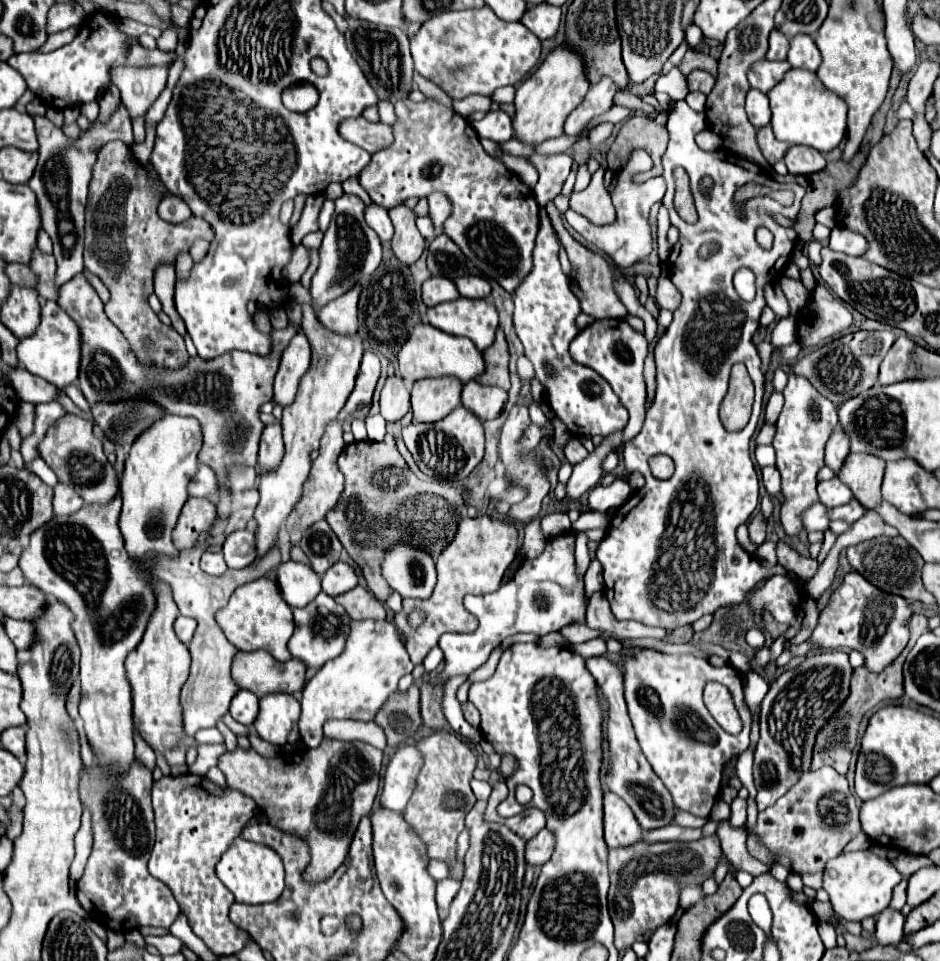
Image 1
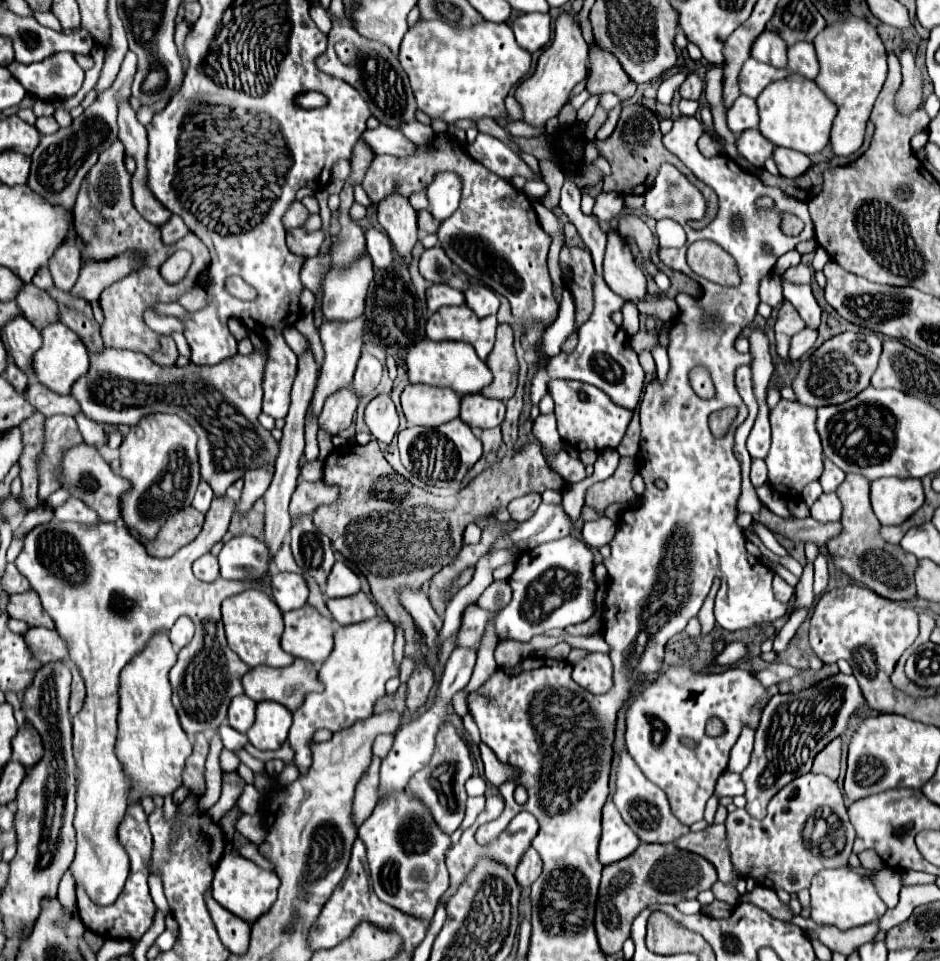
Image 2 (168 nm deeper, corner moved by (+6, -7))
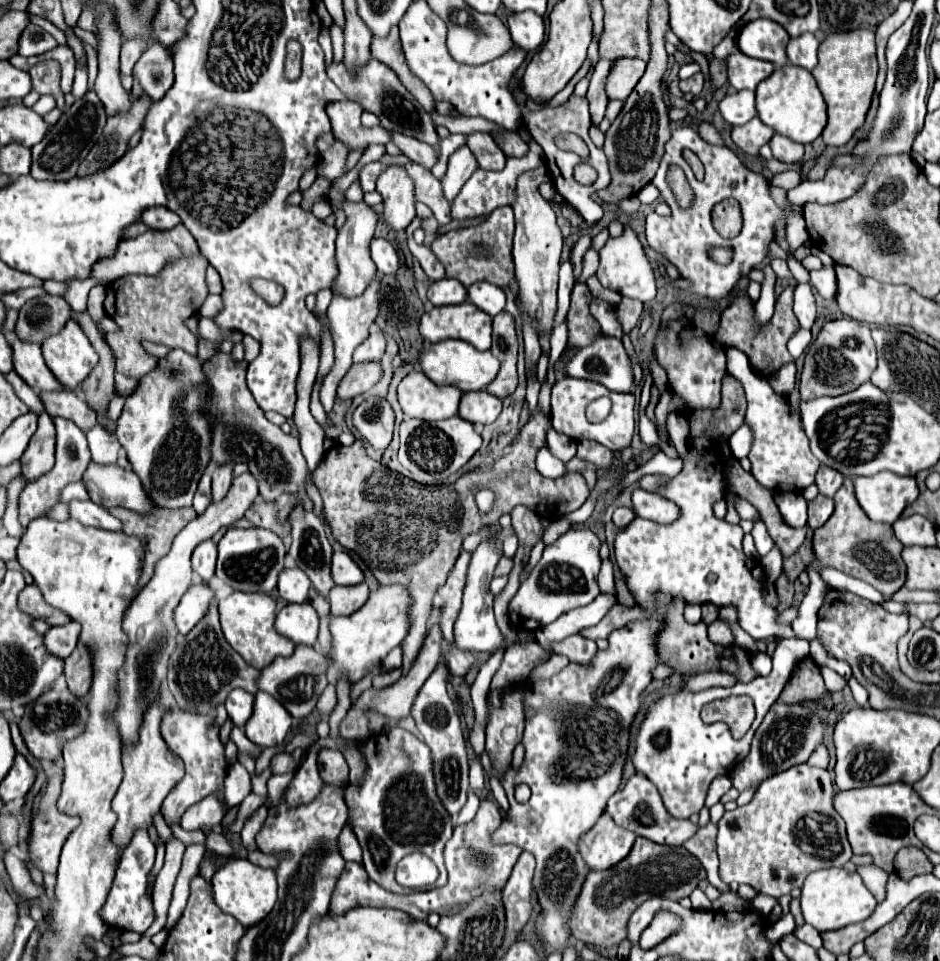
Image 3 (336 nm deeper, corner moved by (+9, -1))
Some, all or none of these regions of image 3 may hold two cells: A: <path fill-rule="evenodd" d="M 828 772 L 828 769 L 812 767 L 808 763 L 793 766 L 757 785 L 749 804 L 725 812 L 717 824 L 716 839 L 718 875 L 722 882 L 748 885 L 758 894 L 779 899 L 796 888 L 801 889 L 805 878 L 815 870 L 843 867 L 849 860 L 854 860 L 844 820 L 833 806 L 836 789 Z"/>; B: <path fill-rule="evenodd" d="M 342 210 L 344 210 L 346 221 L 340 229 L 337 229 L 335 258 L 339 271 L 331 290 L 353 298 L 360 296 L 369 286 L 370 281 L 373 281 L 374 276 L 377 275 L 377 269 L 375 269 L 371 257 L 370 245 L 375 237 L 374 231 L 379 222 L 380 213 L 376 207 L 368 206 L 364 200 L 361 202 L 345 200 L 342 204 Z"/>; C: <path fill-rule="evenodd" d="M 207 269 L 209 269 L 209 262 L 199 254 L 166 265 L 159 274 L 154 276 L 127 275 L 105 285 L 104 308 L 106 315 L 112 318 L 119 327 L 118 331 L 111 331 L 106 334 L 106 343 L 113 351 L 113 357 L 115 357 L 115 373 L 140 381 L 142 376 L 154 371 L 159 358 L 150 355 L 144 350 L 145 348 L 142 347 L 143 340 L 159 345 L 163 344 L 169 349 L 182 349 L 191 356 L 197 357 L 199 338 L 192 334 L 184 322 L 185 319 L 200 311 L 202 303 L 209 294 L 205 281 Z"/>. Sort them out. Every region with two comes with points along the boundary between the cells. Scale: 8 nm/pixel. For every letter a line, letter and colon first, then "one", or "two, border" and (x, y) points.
A: one
B: one
C: one

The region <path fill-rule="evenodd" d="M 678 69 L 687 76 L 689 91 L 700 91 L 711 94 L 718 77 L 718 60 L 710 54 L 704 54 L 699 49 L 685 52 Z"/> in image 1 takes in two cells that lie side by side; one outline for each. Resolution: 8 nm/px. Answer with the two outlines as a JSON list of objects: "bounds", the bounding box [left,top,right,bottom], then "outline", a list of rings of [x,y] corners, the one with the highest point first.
[{"bounds":[678,49,718,78],"outline":[[[699,49],[688,50],[685,52],[683,60],[678,69],[683,75],[688,76],[691,71],[697,69],[707,71],[713,78],[718,77],[718,60],[710,54],[704,54]]]},{"bounds":[687,70,716,95],"outline":[[[699,70],[691,71],[687,76],[689,91],[700,91],[705,95],[711,94],[713,86],[716,85],[716,78],[707,71]]]}]

